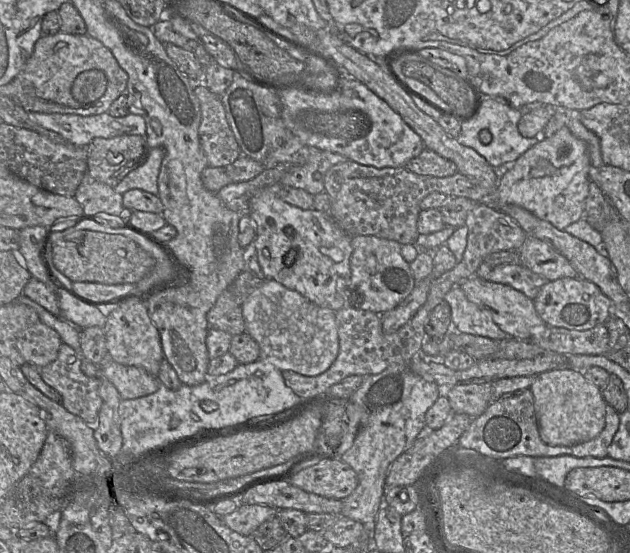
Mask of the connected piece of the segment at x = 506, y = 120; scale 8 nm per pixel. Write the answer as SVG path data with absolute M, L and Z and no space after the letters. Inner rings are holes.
M484 97L477 114L472 119L462 122L461 131L456 140L460 144L475 150L494 169L505 169L528 149L533 147L540 139L540 137L525 138L519 133L517 124L522 115L522 109L509 105L505 99ZM483 129L488 130L492 136L492 140L488 144L480 142L479 133Z

